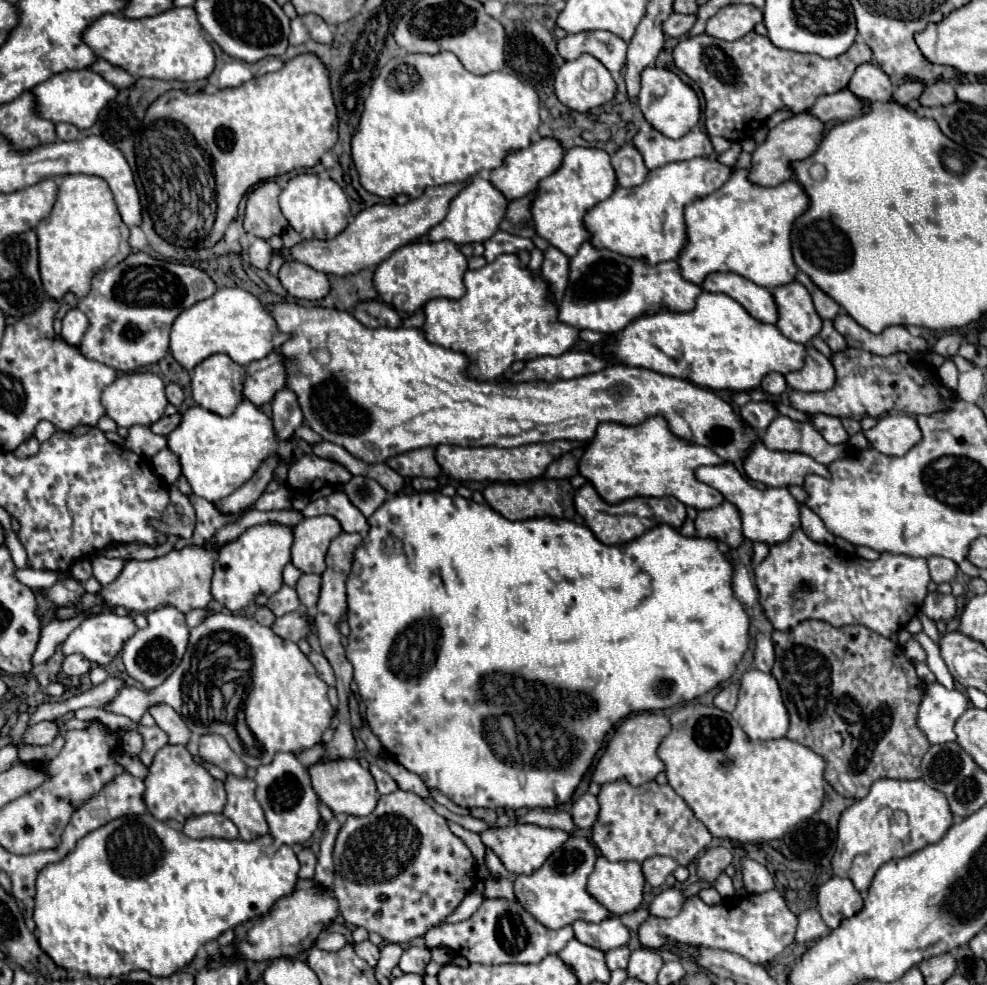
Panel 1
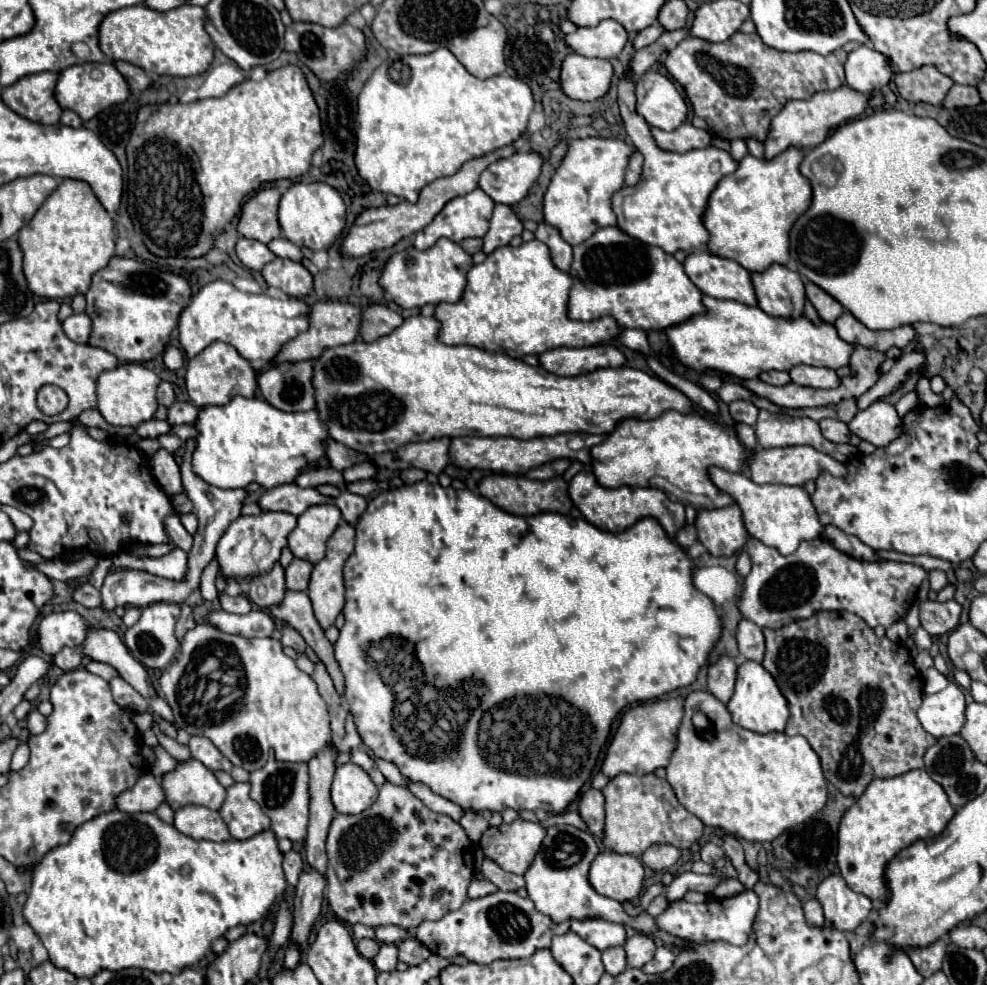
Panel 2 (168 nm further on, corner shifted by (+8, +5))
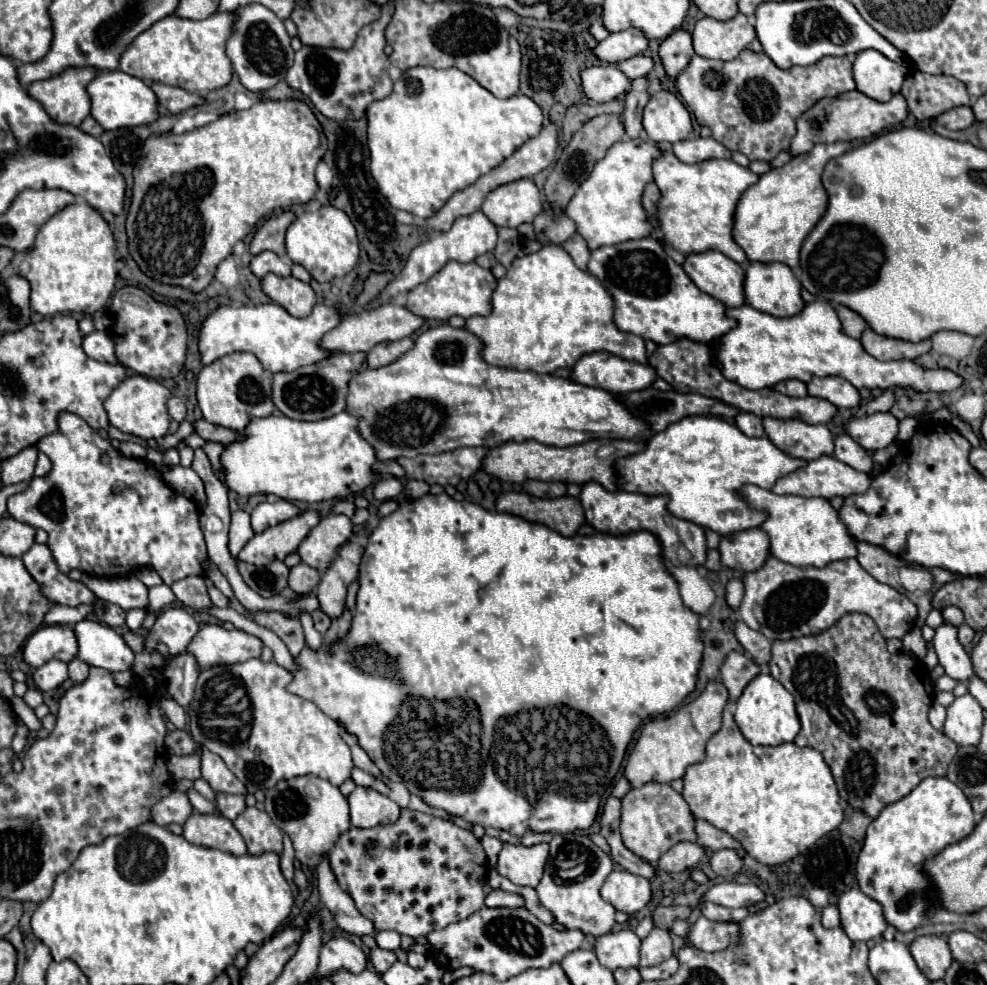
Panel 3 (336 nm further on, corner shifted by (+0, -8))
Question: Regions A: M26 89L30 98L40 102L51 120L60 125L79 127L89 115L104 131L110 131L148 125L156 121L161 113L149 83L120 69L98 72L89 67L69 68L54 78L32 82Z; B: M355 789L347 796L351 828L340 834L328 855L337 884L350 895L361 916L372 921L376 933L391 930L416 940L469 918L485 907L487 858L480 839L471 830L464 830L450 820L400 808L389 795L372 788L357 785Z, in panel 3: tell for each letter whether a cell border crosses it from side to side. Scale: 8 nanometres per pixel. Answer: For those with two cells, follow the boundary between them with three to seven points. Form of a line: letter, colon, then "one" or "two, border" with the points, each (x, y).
A: two, border (98, 72), (85, 88), (90, 103), (89, 114)
B: two, border (401, 808), (399, 816), (394, 821), (378, 823), (368, 828), (351, 826)

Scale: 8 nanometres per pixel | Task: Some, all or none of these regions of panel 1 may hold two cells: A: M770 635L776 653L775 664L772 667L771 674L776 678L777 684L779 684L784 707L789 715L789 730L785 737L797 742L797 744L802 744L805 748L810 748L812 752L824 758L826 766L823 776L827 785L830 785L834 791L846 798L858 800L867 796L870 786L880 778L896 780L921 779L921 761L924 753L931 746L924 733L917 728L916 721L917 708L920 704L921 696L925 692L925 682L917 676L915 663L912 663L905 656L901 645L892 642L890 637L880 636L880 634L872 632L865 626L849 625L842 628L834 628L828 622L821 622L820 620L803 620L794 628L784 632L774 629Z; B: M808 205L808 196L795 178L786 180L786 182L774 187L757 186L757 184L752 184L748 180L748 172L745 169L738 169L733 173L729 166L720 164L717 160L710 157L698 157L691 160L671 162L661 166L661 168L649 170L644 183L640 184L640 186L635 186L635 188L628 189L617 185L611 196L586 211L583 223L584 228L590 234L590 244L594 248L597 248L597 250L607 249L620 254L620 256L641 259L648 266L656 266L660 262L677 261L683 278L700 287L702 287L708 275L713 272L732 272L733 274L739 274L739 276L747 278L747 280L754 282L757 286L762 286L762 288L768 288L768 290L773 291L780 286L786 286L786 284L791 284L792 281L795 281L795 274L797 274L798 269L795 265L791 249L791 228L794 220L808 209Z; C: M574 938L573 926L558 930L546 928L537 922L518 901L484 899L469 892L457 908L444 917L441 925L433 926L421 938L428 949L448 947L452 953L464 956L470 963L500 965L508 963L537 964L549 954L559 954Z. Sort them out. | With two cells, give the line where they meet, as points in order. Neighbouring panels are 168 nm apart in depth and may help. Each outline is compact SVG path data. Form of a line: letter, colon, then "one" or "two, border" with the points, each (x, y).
A: one
B: two, border (733, 173), (721, 186), (697, 197), (683, 208), (685, 241), (677, 260)
C: two, border (485, 899), (466, 919), (454, 923), (441, 924)

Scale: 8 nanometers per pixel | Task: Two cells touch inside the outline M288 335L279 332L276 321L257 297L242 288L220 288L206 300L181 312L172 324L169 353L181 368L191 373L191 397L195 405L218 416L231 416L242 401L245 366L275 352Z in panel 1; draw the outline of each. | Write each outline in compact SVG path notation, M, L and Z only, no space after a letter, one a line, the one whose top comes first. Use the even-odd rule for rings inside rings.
M220 288L206 300L181 312L172 324L169 353L181 368L191 373L199 362L212 354L228 354L236 364L248 366L275 352L288 335L279 332L276 321L257 297L242 288Z
M212 354L191 370L191 397L195 405L206 408L218 416L231 416L242 401L241 390L245 380L245 366L236 364L228 354Z

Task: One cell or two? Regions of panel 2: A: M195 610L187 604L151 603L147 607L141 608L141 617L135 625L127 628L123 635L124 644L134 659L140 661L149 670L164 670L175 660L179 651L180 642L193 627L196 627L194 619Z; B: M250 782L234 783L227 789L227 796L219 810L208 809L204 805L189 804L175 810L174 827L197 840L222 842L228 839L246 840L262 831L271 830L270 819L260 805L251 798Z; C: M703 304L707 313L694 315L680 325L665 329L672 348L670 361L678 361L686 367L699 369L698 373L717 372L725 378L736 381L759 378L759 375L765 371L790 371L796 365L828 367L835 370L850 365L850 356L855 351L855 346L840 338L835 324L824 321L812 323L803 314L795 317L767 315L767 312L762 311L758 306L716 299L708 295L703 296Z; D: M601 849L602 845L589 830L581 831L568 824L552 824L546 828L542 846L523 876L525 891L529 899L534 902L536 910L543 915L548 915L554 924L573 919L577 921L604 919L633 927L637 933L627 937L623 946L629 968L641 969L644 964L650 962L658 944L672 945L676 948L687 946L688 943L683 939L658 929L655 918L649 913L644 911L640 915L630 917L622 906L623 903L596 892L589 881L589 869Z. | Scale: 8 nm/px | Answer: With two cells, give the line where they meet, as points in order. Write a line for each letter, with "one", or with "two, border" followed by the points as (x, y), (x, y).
A: two, border (181, 604), (180, 614), (174, 625), (173, 632), (175, 639), (179, 643)
B: two, border (219, 810), (218, 812), (227, 826), (231, 837)
C: one
D: two, border (637, 932), (646, 932), (658, 943)

